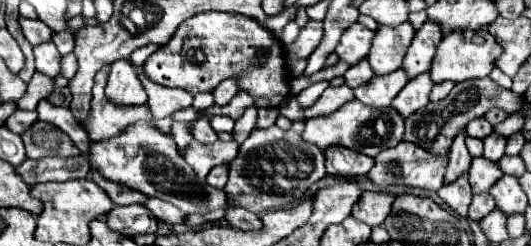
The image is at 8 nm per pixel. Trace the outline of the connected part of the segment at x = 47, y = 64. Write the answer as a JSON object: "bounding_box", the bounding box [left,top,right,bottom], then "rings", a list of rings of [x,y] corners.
{"bounding_box":[34,41,62,77],"rings":[[[52,41],[36,45],[34,55],[36,55],[36,71],[40,71],[42,75],[48,75],[48,77],[58,77],[60,75],[62,55],[58,53],[58,49]]]}

